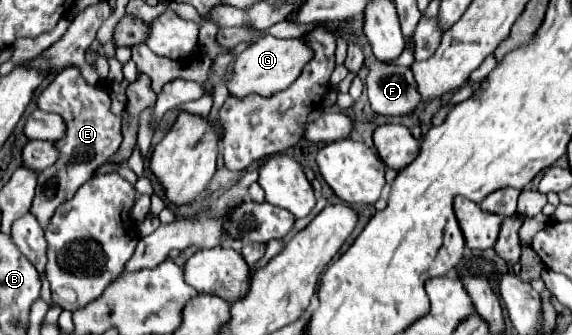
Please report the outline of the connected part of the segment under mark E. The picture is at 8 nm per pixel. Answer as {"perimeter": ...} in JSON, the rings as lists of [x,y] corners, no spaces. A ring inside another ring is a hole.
{"perimeter":[[[64,68],[62,72],[58,72],[56,78],[38,96],[36,104],[44,112],[60,114],[66,124],[66,136],[56,142],[56,148],[60,150],[56,164],[38,172],[36,198],[30,210],[38,218],[42,228],[46,228],[54,210],[66,200],[70,200],[74,192],[94,176],[96,168],[110,160],[114,152],[118,152],[122,140],[122,122],[110,112],[110,94],[102,86],[90,86],[82,78],[78,68]]]}

